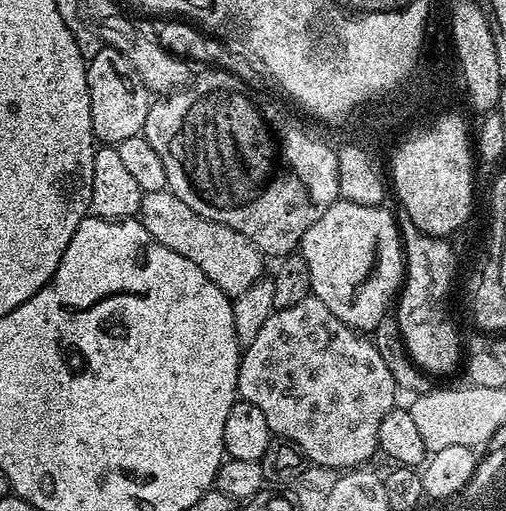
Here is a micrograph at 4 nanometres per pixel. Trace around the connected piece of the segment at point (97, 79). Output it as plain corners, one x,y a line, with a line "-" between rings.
101,45
98,56
87,59
88,87
90,88
90,116
92,117
92,134
97,143
119,144
122,140
130,140
130,136
141,133
146,124
146,116
150,112
152,102
150,101
150,91
146,84
142,84
142,76
134,68
122,52
118,52
113,46

